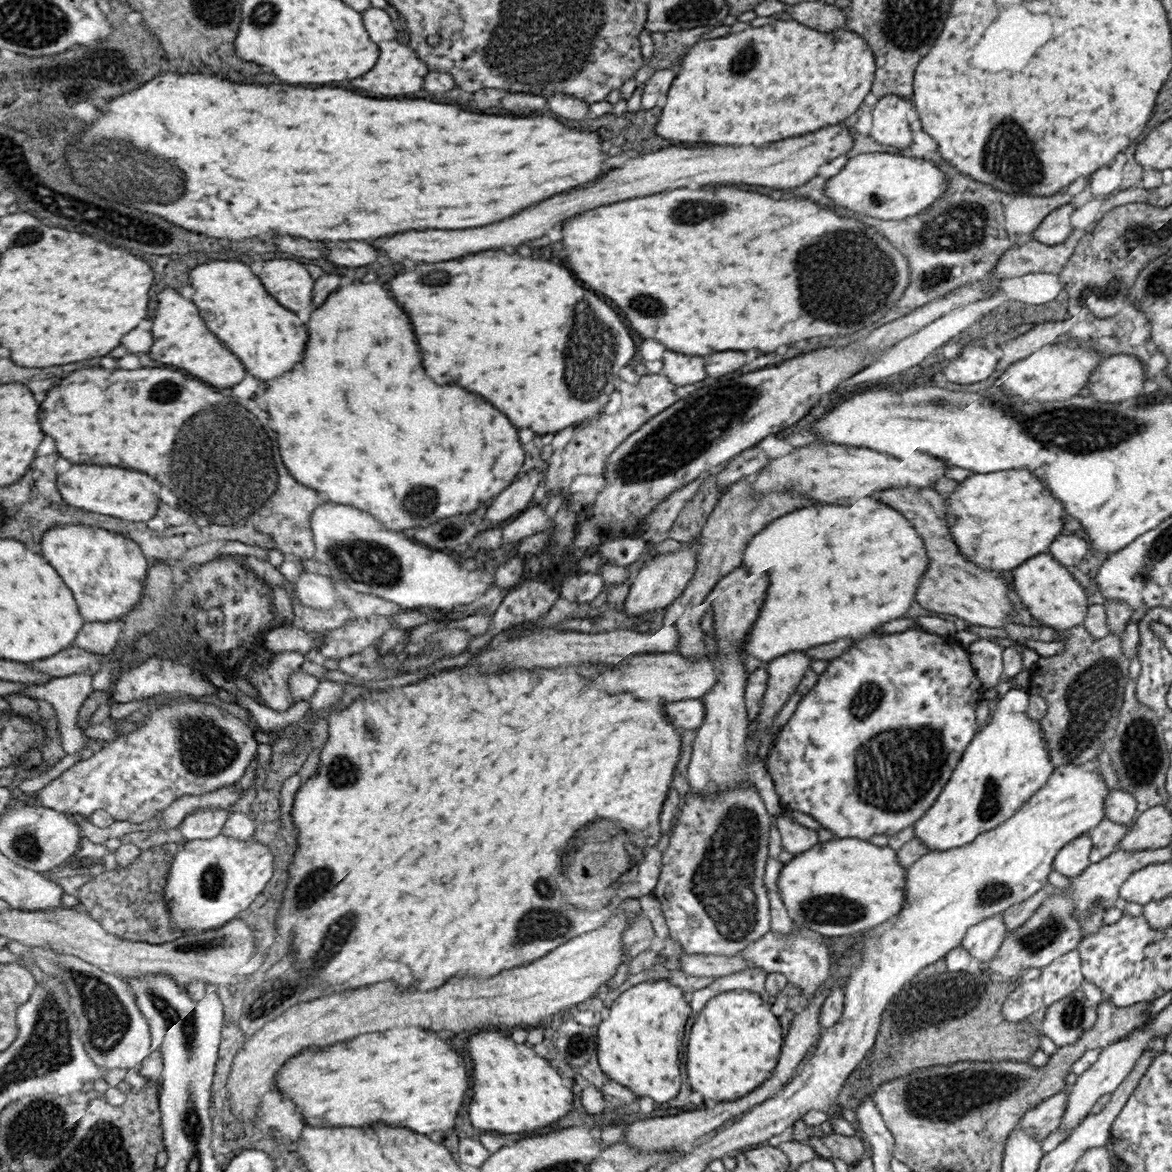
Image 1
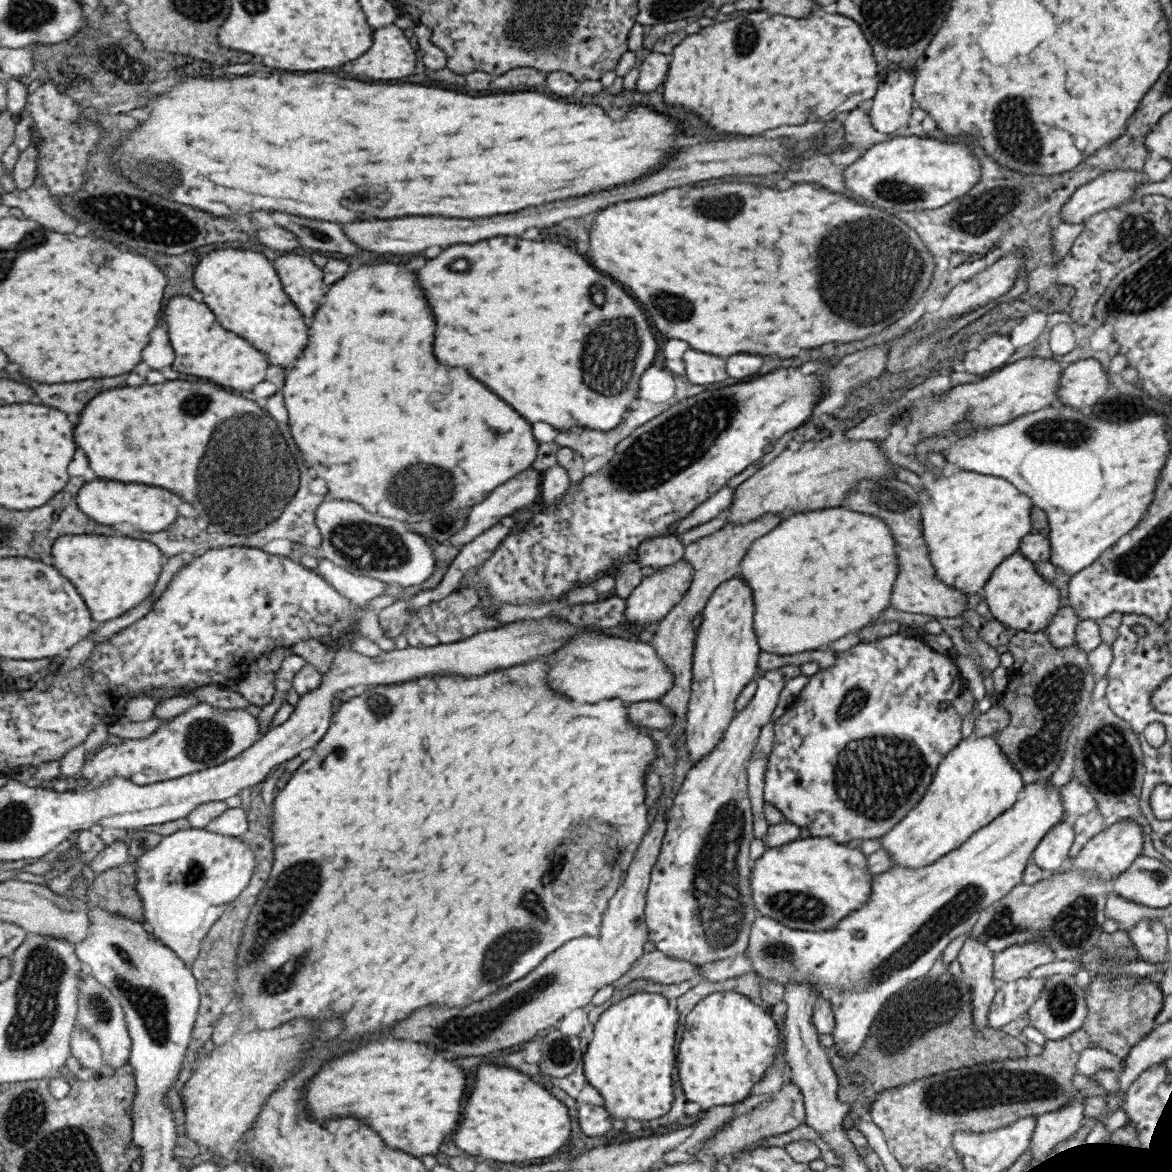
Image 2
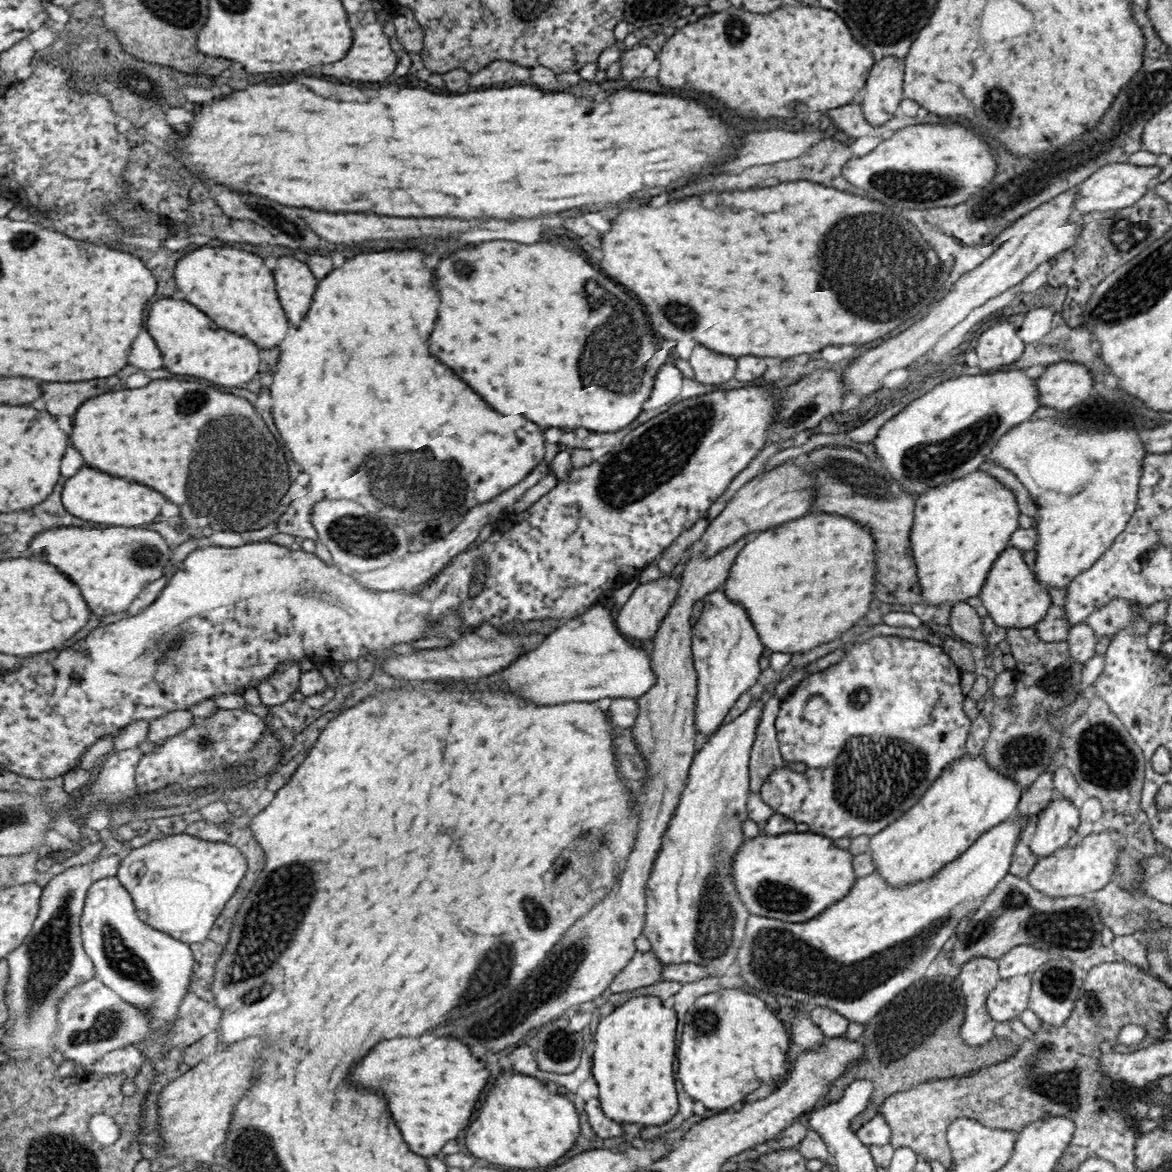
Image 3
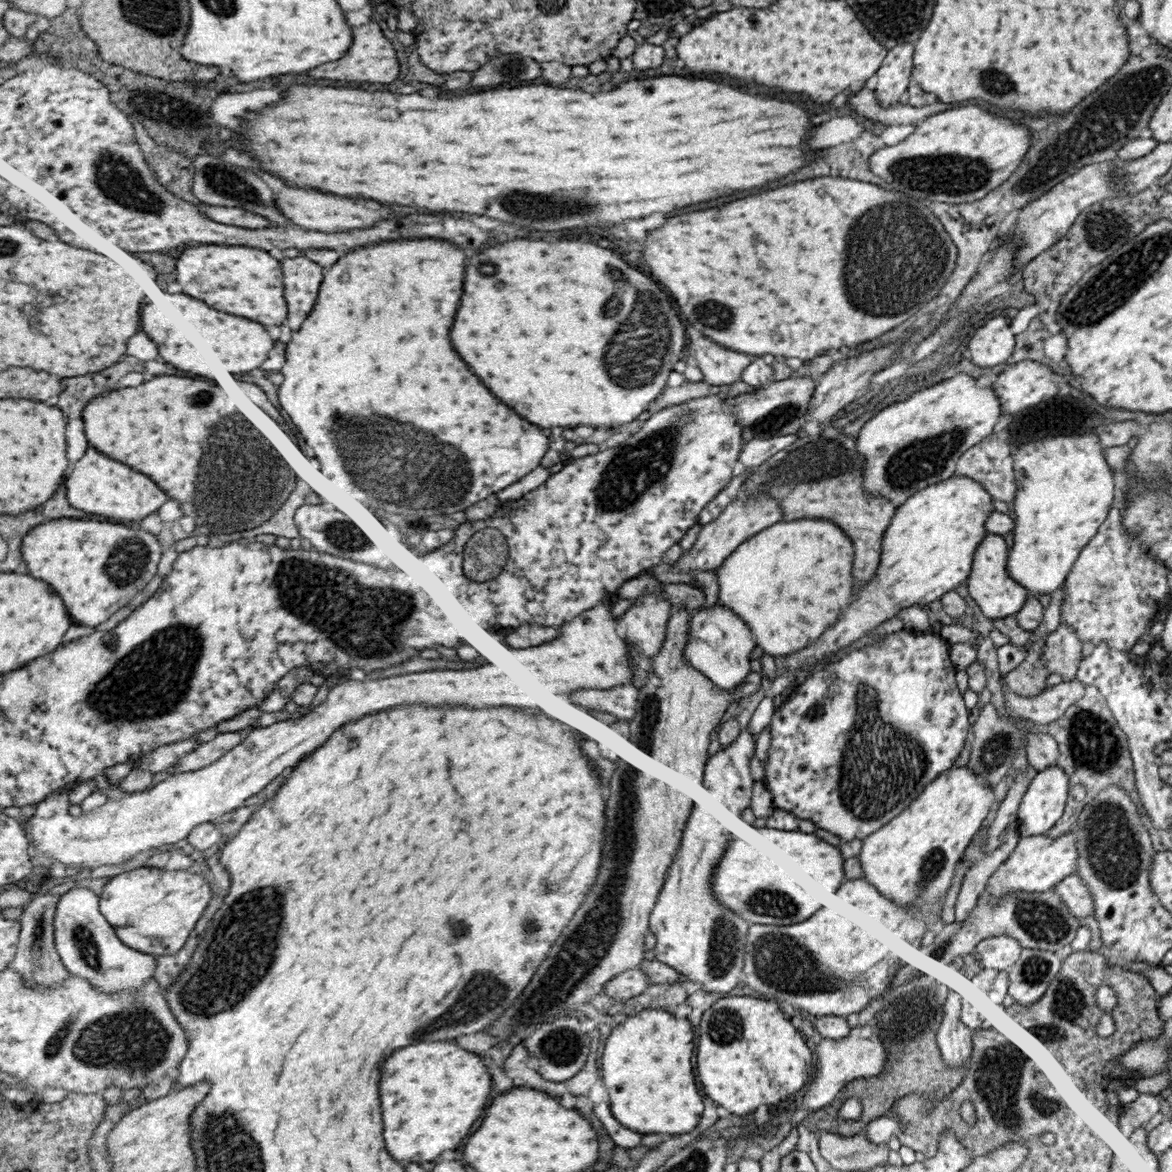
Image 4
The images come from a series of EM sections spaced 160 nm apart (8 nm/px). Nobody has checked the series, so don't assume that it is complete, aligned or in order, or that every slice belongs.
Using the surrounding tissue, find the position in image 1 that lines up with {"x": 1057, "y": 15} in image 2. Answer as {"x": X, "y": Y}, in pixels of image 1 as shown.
{"x": 1048, "y": 20}

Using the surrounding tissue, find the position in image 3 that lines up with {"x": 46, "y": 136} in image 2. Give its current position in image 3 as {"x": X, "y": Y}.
{"x": 39, "y": 138}

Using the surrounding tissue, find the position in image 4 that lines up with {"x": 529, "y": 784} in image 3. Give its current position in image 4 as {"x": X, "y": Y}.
{"x": 533, "y": 784}

